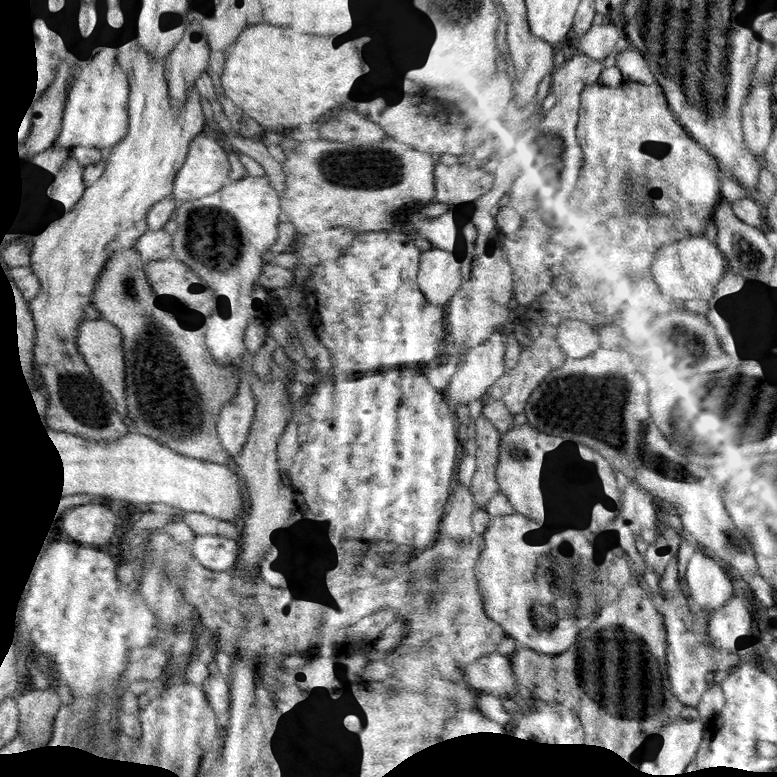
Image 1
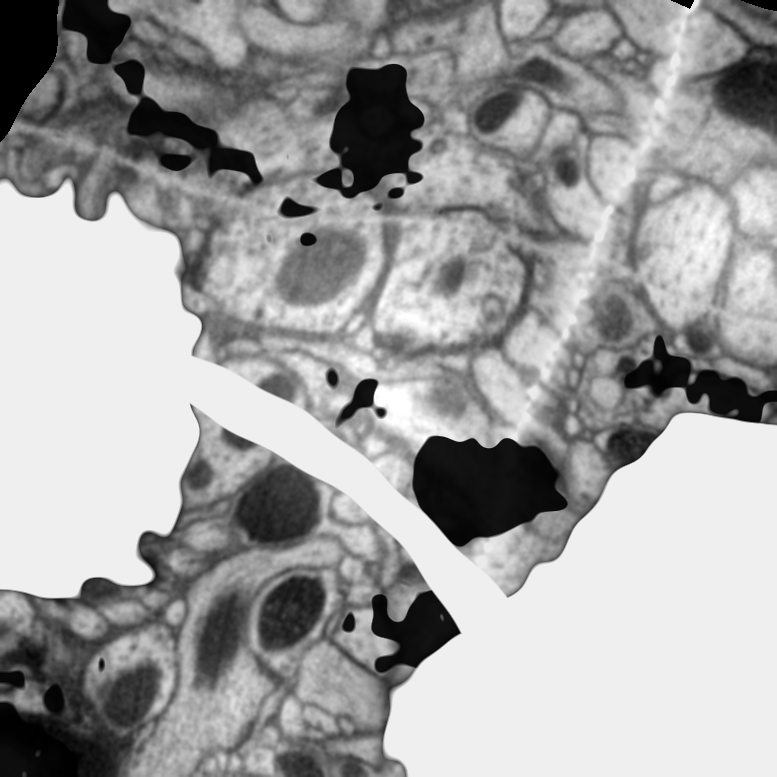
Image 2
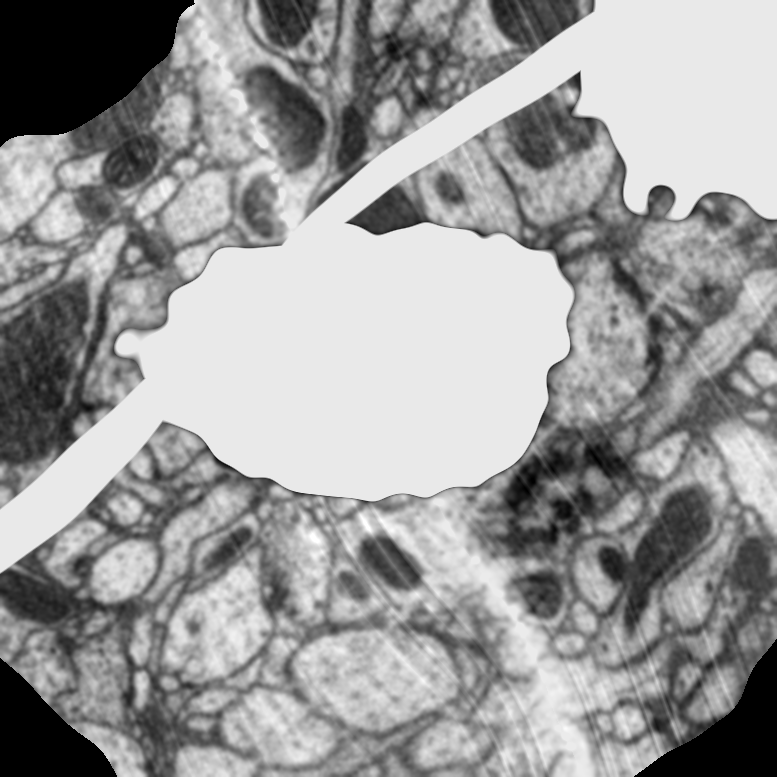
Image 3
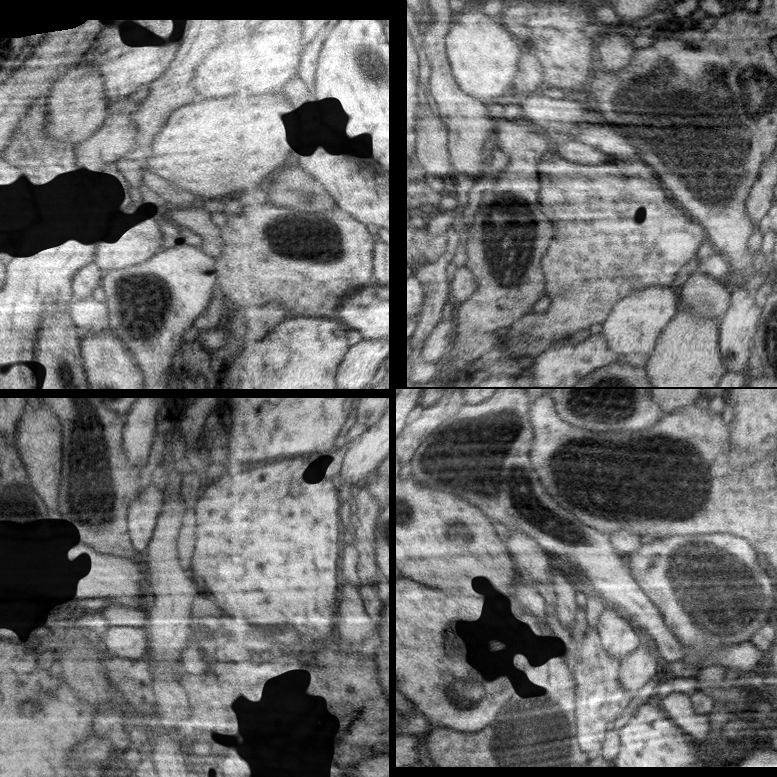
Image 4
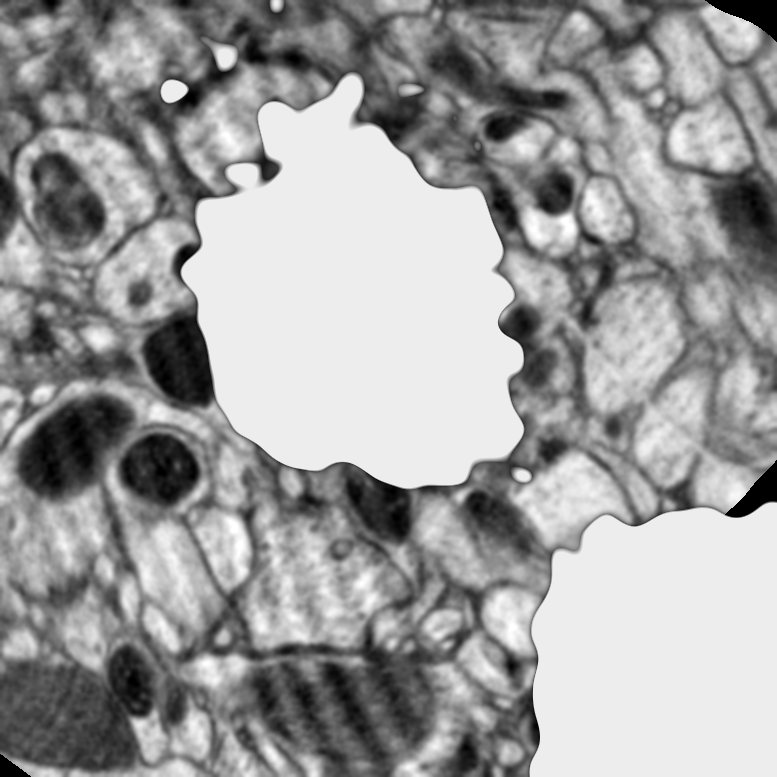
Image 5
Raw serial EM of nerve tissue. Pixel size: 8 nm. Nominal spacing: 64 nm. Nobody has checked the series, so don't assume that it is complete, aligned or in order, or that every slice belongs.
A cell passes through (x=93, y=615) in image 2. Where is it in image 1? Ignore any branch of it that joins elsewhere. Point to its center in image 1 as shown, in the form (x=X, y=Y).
(x=729, y=631)

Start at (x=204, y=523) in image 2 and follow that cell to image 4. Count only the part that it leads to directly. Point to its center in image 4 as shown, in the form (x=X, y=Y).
(x=531, y=559)

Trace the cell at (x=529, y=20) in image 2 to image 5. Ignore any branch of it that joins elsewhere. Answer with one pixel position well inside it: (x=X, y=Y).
(x=575, y=34)

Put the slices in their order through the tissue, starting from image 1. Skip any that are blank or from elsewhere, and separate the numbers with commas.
1, 4, 3, 5, 2

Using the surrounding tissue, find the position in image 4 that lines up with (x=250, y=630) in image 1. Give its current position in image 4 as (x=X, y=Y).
(x=173, y=716)

